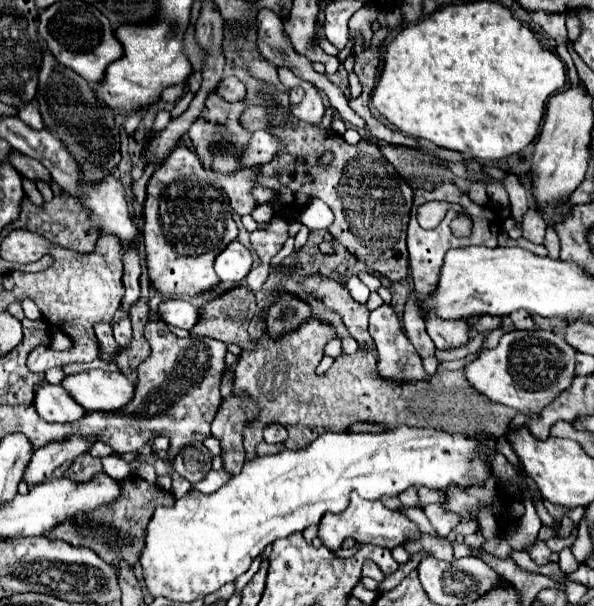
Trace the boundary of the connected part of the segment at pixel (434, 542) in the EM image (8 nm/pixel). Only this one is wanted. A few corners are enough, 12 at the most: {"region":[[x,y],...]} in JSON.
{"region":[[425,534],[421,544],[409,544],[407,552],[427,550],[437,558],[451,562],[449,540],[437,540]]}

